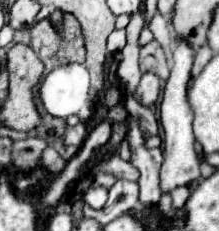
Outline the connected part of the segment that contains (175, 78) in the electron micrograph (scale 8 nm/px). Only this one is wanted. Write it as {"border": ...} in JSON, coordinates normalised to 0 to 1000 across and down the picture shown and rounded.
{"border":[[[808,173],[799,208],[790,208],[790,303],[781,329],[753,364],[744,390],[744,442],[735,442],[735,537],[744,537],[744,667],[753,667],[753,701],[735,719],[735,762],[726,762],[726,797],[735,797],[735,831],[772,840],[817,805],[863,797],[872,779],[909,779],[918,745],[909,745],[909,675],[890,658],[890,589],[872,563],[872,528],[881,528],[881,485],[872,459],[854,442],[854,390],[863,390],[863,346],[872,346],[872,277],[881,277],[881,216],[845,173]]]}

